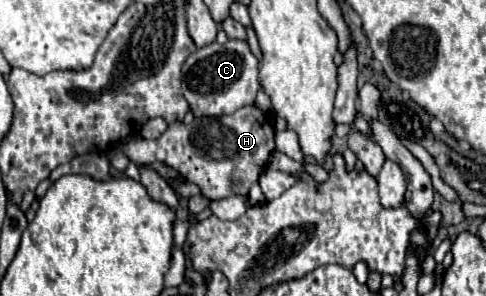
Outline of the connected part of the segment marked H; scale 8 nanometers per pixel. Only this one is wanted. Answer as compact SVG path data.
M245 106L229 116L195 118L191 124L169 124L169 128L155 140L129 138L121 142L123 152L135 164L163 162L177 170L181 178L197 184L207 200L223 200L229 196L247 198L251 184L259 180L265 164L275 150L275 130L271 122L255 108Z

